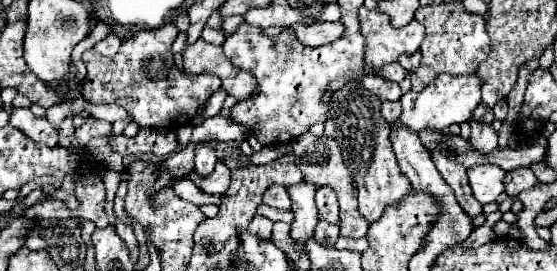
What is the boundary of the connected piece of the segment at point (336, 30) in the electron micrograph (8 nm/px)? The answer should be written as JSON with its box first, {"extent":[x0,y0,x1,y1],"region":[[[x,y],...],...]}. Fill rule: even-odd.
{"extent":[293,21,343,47],"region":[[[339,21],[337,23],[313,23],[313,25],[295,23],[293,29],[297,33],[297,39],[307,47],[319,47],[319,45],[331,43],[343,33],[343,25]]]}

